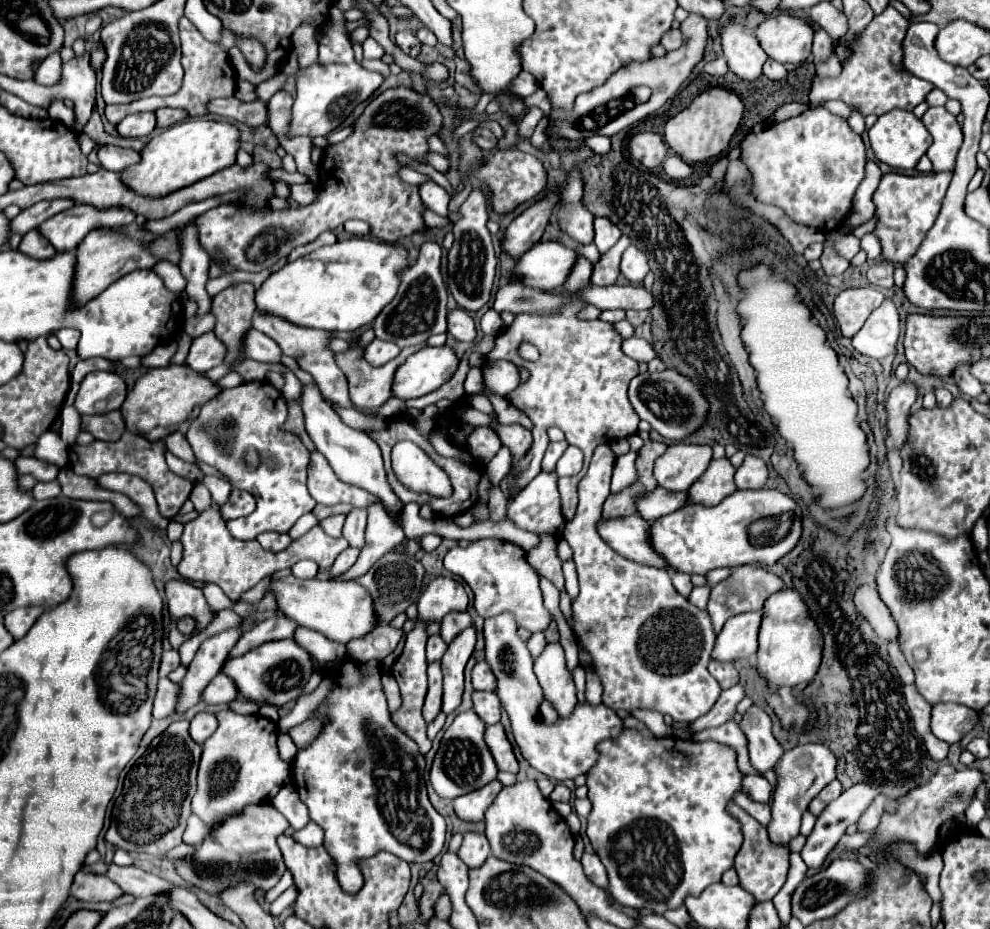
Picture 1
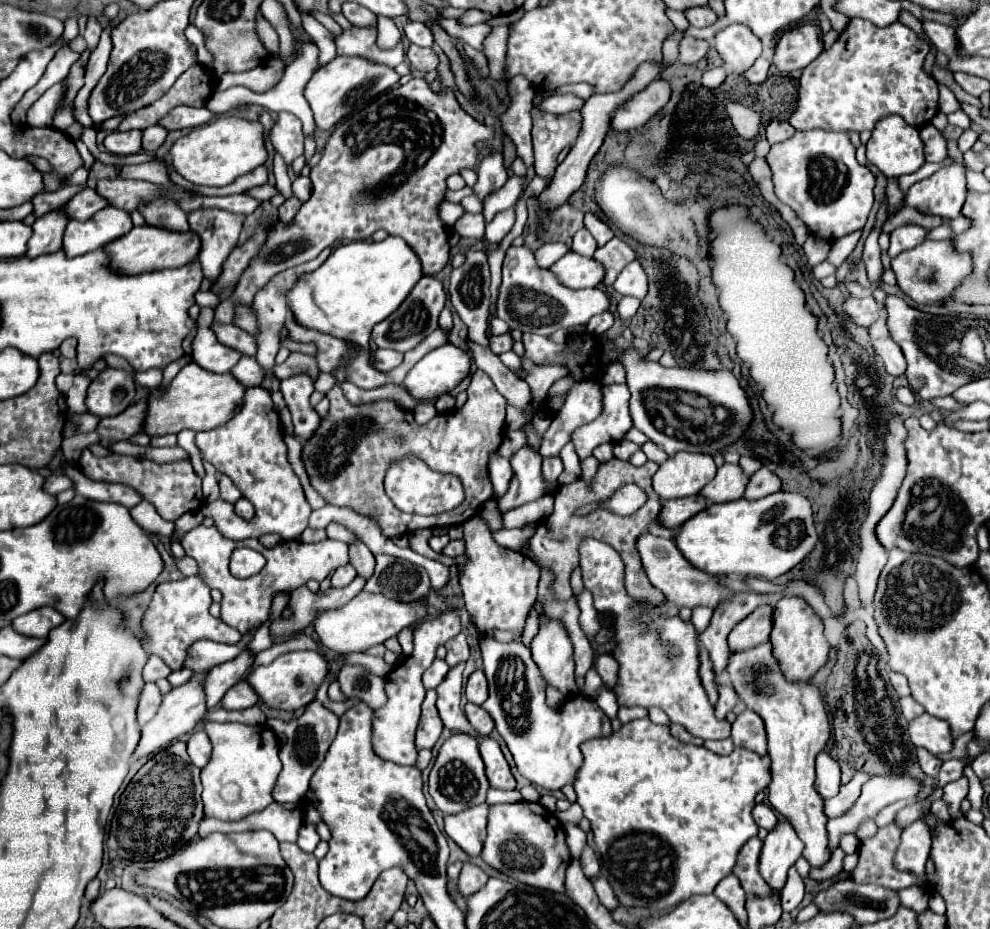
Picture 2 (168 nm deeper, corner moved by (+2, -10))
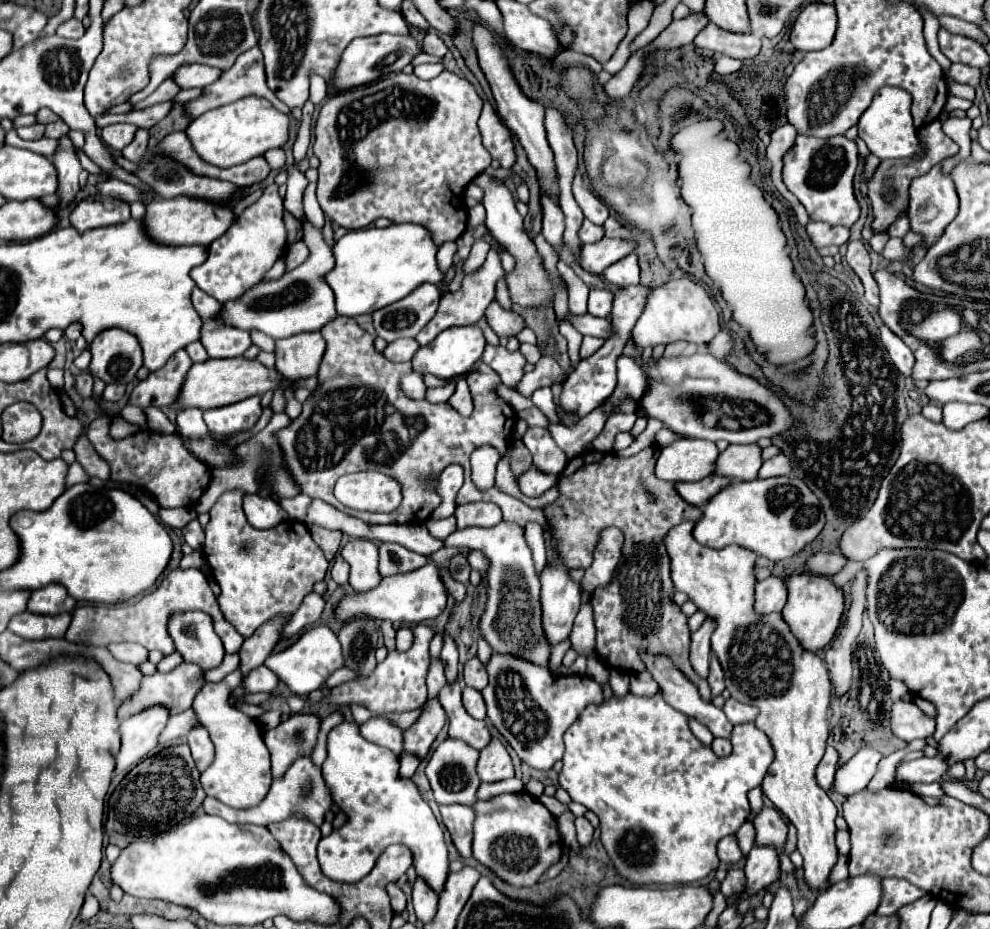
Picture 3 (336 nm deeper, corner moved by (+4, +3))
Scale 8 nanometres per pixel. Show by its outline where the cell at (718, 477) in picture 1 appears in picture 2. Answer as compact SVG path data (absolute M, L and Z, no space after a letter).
M724 463L718 469L716 477L708 483L708 487L700 491L700 495L704 495L710 503L726 503L740 499L746 491L746 485L748 485L748 475L744 475L742 467Z

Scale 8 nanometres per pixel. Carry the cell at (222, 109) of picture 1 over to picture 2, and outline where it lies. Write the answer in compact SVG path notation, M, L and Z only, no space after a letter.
M174 107L172 111L168 111L168 115L164 115L164 119L158 121L160 127L164 127L166 131L174 131L174 129L184 129L184 127L198 127L208 123L214 117L212 111L208 111L206 107Z

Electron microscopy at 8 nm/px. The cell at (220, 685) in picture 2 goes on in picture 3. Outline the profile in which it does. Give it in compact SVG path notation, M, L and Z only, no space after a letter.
M182 662L172 672L156 672L154 676L144 676L140 690L132 696L132 702L118 708L118 718L136 714L152 704L162 704L170 714L178 714L192 706L198 688L204 684L204 670L194 664Z

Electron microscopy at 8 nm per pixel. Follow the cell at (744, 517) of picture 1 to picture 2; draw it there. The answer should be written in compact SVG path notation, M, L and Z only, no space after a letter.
M778 491L772 495L766 495L756 501L748 499L736 499L728 503L710 505L704 511L700 511L696 517L688 519L680 529L676 537L676 545L680 547L682 555L698 569L716 573L716 575L754 575L762 579L776 579L784 573L788 573L794 565L798 565L818 543L818 533L814 527L814 515L810 501L796 493L796 491Z

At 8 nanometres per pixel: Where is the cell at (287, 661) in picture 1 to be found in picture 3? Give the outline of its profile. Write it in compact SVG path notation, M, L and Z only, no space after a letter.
M316 626L306 630L294 644L290 644L280 652L272 652L264 662L264 666L274 670L274 674L278 674L278 680L286 684L286 688L292 694L298 694L298 696L306 696L308 692L320 688L334 670L342 668L342 664L344 660L342 660L340 642L336 634L326 626Z

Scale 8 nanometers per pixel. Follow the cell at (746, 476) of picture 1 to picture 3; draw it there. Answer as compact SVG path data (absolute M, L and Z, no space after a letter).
M778 454L770 460L764 460L758 478L770 478L770 476L788 476L790 474L790 462L784 454Z

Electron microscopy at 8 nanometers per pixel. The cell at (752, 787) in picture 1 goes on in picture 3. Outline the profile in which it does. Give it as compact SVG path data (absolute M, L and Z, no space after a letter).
M764 806L754 818L754 826L756 826L756 844L774 846L778 850L784 848L788 826L778 814L778 810Z

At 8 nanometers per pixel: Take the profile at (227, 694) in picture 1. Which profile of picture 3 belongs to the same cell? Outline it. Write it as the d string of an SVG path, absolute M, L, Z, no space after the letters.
M258 666L250 670L250 674L242 680L242 688L246 692L272 692L278 684L278 678L274 672L270 672L266 666Z

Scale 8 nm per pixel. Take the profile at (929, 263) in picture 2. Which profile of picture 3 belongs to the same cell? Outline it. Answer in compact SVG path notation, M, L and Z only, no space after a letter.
M890 238L882 256L886 256L888 260L898 260L898 262L906 262L912 258L912 250L908 246L904 246L902 238Z

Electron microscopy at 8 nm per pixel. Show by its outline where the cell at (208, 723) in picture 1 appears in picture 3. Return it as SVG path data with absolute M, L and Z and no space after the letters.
M204 726L192 728L186 742L188 742L190 750L192 750L192 758L196 762L196 768L200 772L204 772L210 766L212 758L214 758L214 746L212 746L208 734L206 734L206 728Z

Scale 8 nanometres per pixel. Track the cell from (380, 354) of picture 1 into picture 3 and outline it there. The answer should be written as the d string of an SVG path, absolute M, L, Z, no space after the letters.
M398 338L398 340L390 342L382 354L390 362L408 362L416 350L418 350L418 344L414 338Z

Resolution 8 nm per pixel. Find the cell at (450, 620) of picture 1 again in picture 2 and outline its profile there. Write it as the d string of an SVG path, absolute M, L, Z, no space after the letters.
M464 633L450 639L444 647L448 651L446 659L444 659L448 663L448 667L456 667L456 665L460 665L460 663L464 663L468 659L468 643L464 639Z

